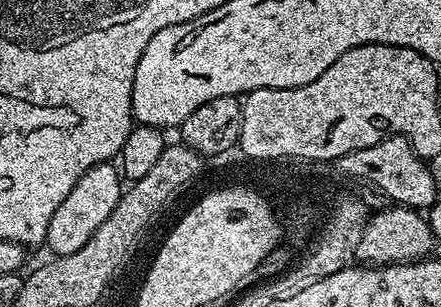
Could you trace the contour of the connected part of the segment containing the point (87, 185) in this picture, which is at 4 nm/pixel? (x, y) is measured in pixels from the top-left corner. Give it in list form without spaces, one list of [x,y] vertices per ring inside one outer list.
[[[111,162],[93,166],[88,172],[81,174],[81,178],[77,178],[77,186],[69,190],[65,202],[61,202],[61,206],[53,210],[53,218],[49,218],[46,247],[51,247],[55,256],[73,254],[73,250],[81,250],[81,246],[85,246],[85,242],[89,242],[89,238],[97,234],[105,218],[115,212],[121,195],[119,184],[121,185],[121,173]]]

